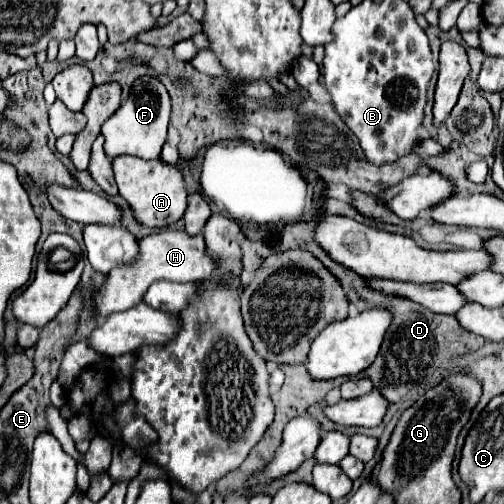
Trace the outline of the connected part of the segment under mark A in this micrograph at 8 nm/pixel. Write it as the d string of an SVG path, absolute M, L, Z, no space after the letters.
M118 155L112 159L114 179L118 183L120 195L130 203L136 219L148 227L164 227L176 223L186 209L186 187L182 173L176 165L168 165L162 159L138 159L132 155Z

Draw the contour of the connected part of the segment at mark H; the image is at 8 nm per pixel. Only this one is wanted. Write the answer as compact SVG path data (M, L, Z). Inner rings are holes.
M160 231L140 239L140 263L132 267L116 267L112 275L106 279L102 289L94 295L96 311L100 317L108 317L114 311L124 311L138 305L144 299L144 293L154 281L166 279L176 283L200 281L212 275L218 269L218 261L206 249L206 241L202 235L188 235L186 231Z

